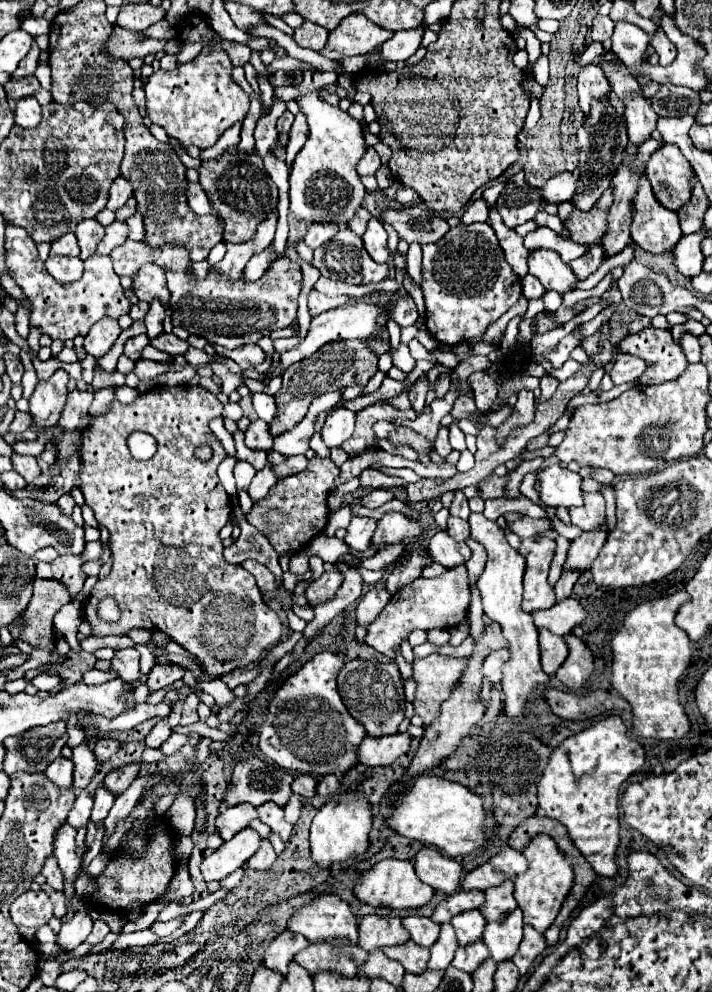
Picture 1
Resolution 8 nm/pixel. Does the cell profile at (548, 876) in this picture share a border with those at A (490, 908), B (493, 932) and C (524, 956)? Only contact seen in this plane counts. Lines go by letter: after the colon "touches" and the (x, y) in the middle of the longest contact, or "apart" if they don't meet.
A: touches (513, 894)
B: touches (521, 914)
C: touches (534, 928)

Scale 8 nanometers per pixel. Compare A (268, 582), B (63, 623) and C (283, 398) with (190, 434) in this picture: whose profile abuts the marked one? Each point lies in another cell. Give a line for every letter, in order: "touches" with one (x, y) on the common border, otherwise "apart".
A: touches (253, 577)
B: touches (83, 610)
C: apart

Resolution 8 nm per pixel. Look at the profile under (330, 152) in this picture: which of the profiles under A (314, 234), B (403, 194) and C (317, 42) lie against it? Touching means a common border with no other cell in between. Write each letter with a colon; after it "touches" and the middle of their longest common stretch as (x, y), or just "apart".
A: touches (325, 223)
B: apart
C: apart

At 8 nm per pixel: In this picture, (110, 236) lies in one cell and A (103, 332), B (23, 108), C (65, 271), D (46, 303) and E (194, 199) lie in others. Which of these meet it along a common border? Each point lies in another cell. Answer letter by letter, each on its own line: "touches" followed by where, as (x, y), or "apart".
A: apart
B: apart
C: apart
D: touches (102, 254)
E: apart

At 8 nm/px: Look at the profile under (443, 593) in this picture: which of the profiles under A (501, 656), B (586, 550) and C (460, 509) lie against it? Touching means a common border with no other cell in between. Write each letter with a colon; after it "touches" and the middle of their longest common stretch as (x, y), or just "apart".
A: apart
B: apart
C: apart

